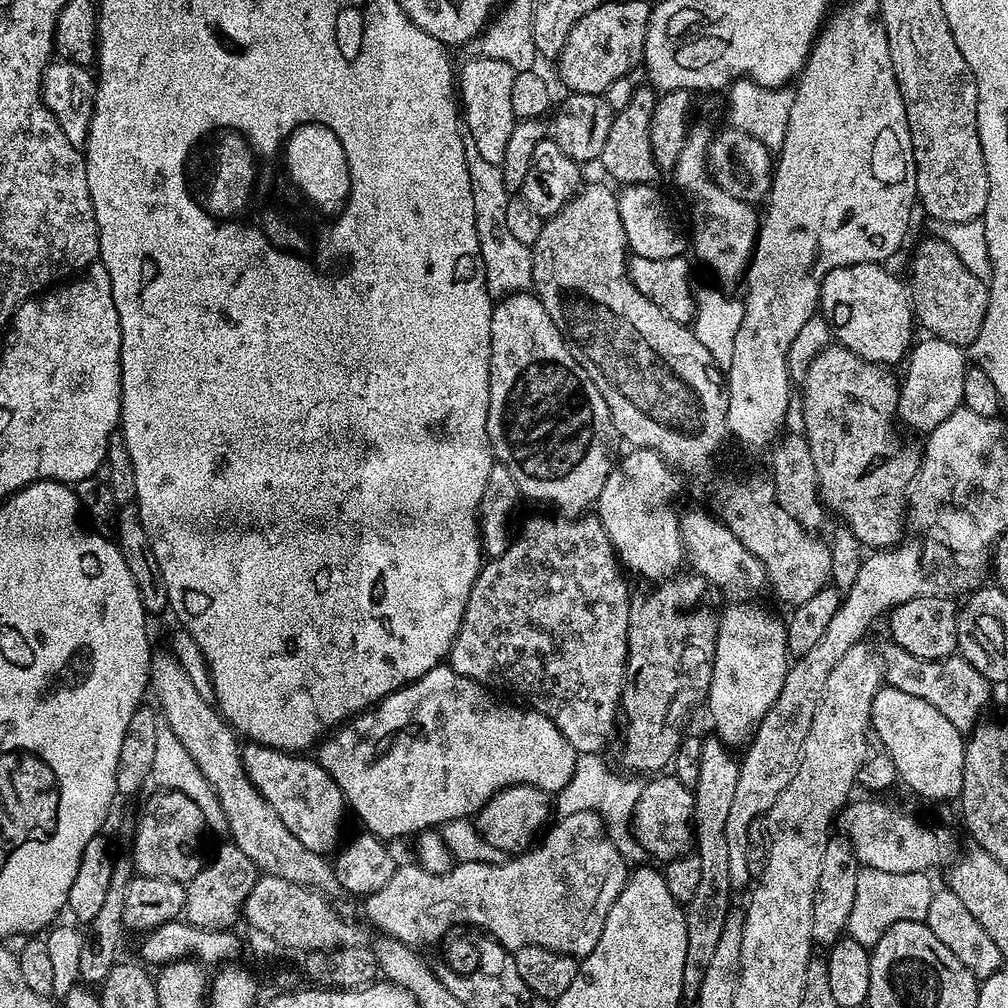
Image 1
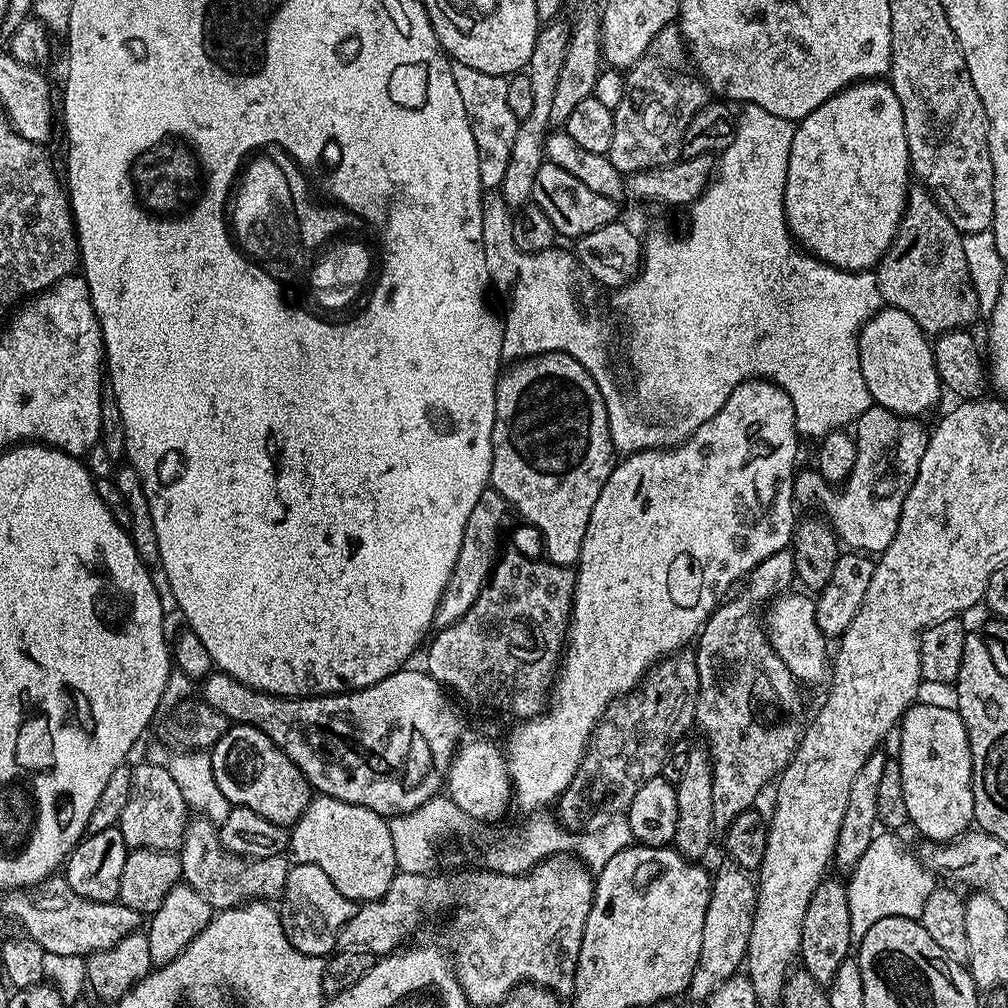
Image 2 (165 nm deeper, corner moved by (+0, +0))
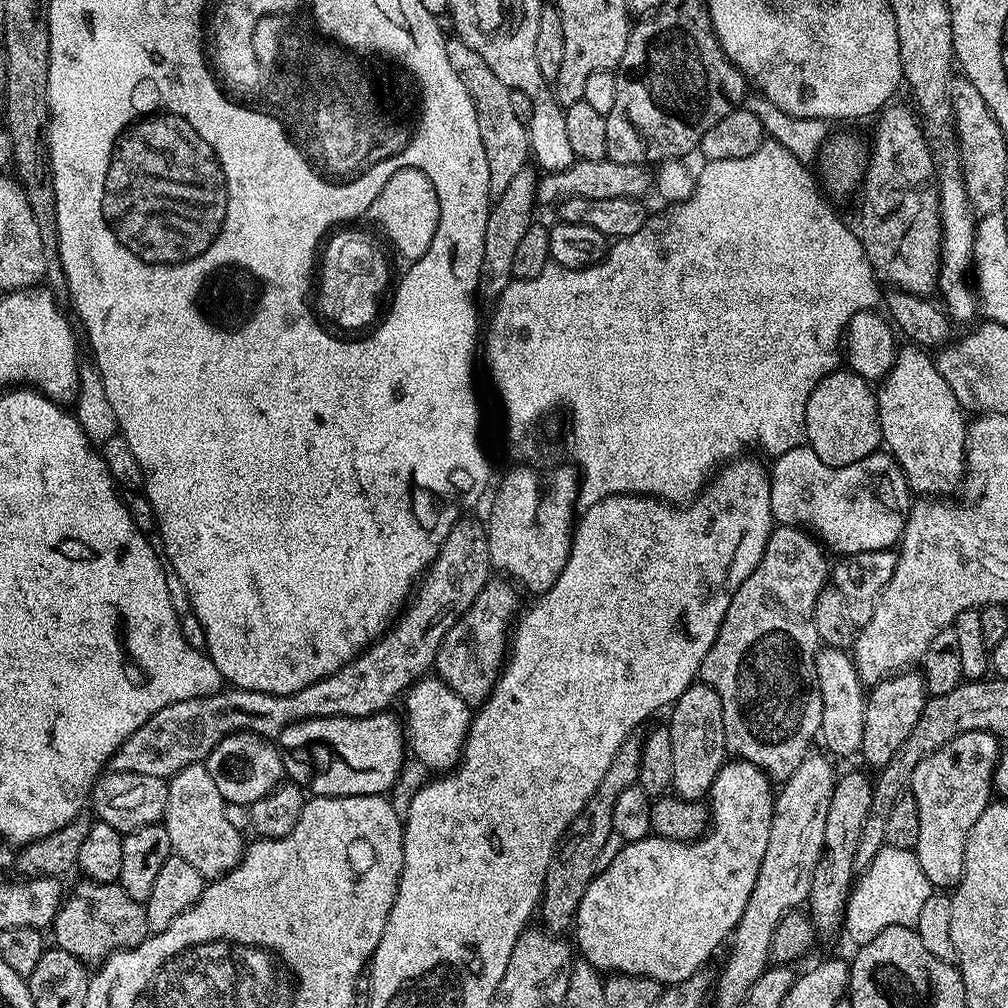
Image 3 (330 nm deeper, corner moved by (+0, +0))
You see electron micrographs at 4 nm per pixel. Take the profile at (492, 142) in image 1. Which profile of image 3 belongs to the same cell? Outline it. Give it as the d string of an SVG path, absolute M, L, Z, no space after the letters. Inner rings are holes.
M459 38L446 39L446 58L450 58L450 67L458 78L462 78L462 86L466 86L470 102L474 102L474 114L478 114L478 134L482 134L482 146L486 146L486 162L490 166L488 195L495 198L505 193L514 174L518 174L518 170L529 161L528 129L525 121L514 115L514 105L510 103L513 89L507 88L502 78L498 78L498 74L486 66L486 58L470 50L470 46Z

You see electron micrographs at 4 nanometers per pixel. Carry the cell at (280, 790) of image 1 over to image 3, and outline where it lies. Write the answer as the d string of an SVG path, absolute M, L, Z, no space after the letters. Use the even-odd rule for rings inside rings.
M235 732L222 738L222 742L218 742L218 746L214 746L208 755L206 767L225 802L245 806L269 796L286 776L284 756L278 751L277 745L263 736L255 736L253 732Z

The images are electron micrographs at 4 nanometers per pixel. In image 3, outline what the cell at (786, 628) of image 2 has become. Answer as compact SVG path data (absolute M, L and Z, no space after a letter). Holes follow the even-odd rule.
M821 647L816 654L816 677L822 694L822 722L819 739L833 757L859 753L864 725L865 687L856 673L856 663L843 648Z

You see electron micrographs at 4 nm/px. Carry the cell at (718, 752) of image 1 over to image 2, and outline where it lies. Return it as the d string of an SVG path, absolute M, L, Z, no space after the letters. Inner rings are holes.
M791 551L770 554L770 558L758 562L746 580L744 593L725 599L712 612L694 644L698 666L695 727L704 731L712 757L712 806L717 830L727 830L738 814L757 803L760 791L791 762L802 735L801 685L768 641L761 616L765 605L787 593L788 583L796 580Z

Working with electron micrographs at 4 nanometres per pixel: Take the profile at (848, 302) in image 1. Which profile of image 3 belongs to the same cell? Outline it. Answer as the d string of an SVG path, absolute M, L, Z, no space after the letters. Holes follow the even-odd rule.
M904 347L897 351L892 368L885 374L883 380L879 381L876 392L882 444L904 471L913 493L924 498L948 498L953 495L951 492L955 488L957 491L963 485L966 475L968 451L968 424L966 419L964 420L966 412L936 369L933 357L923 348Z

